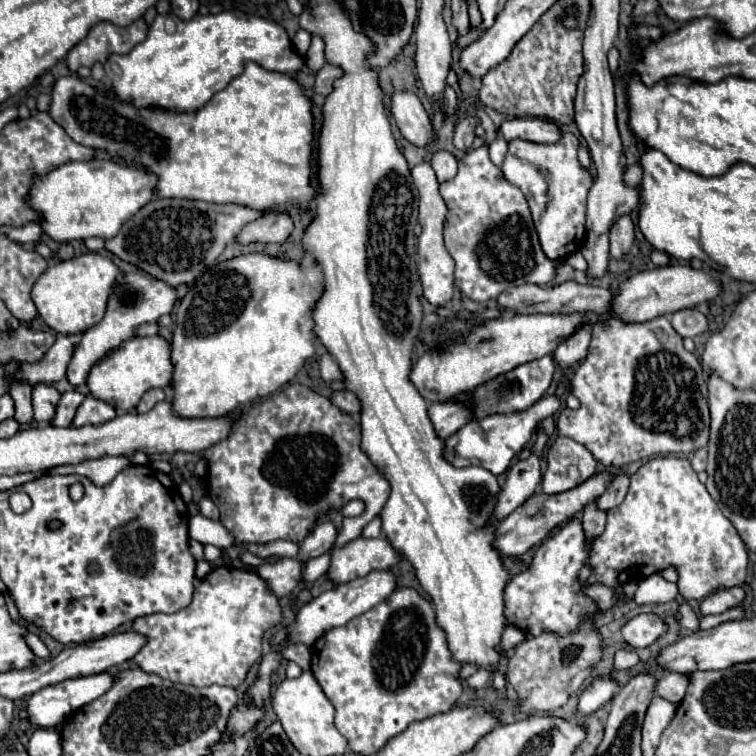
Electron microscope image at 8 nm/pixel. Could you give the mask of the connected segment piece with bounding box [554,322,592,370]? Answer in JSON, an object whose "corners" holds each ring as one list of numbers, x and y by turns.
{"corners":[[584,322,580,324,574,334,570,334,568,338,564,338,558,348,554,350,554,360,556,364,560,364,564,370,570,368,576,362,582,362,586,358,588,352,588,344,592,338,592,324]]}

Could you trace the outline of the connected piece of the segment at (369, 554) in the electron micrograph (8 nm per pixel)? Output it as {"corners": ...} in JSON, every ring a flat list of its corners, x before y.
{"corners":[[356,538,344,548,332,550,332,564,328,576,332,582,352,582,374,570,390,570,400,562,400,552,388,542,388,538]]}

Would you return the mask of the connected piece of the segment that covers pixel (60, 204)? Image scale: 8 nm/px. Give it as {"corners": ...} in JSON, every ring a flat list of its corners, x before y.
{"corners":[[86,160,86,162,66,162,46,172,44,176,34,176,26,206,36,214,36,222,42,232,54,242,86,240,88,236,112,238,118,234,120,226,140,210,156,188,156,176,134,166,120,166,112,160]]}

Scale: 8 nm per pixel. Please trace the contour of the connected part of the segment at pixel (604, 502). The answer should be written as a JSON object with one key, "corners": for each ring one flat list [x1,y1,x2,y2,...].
{"corners":[[618,472,618,474,614,476,612,484,606,488,606,492,598,498,598,510,608,512,610,508,620,506,622,500,624,500,624,496,626,496,626,492,628,492,628,484,630,484,628,476,622,474,622,472]]}

